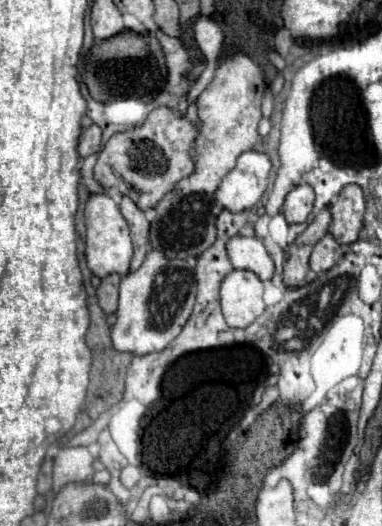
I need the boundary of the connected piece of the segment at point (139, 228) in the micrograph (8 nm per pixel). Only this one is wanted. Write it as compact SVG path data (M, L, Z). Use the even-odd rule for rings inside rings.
M122 196L120 200L120 210L124 214L124 218L130 224L130 232L132 232L132 242L134 242L134 260L132 260L132 270L136 270L142 262L146 252L150 250L148 246L148 230L150 230L150 222L146 220L144 212L136 206L136 202L130 196Z

